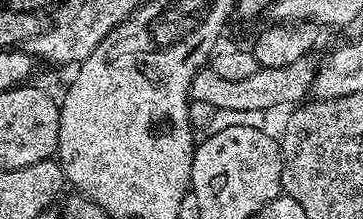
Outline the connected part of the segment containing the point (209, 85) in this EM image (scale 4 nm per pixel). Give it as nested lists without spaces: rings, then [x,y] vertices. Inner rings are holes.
[[[311,56],[298,59],[298,63],[290,63],[290,67],[259,68],[249,78],[239,80],[222,79],[210,67],[205,67],[196,72],[192,80],[191,100],[201,100],[210,103],[216,110],[250,111],[276,109],[279,105],[296,107],[305,100],[306,94],[316,82],[318,70],[317,62],[312,62]],[[305,93],[305,97],[304,97]]]

